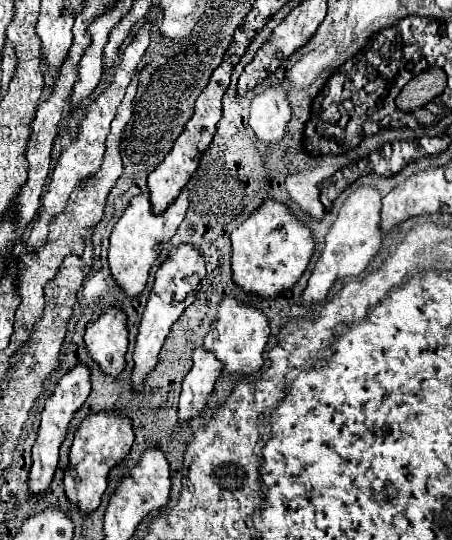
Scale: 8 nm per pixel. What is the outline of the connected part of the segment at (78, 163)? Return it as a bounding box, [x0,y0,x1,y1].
[27,25,149,253]

